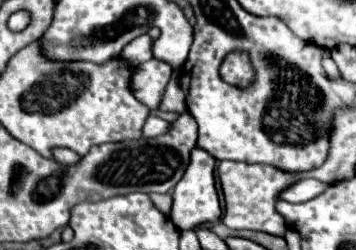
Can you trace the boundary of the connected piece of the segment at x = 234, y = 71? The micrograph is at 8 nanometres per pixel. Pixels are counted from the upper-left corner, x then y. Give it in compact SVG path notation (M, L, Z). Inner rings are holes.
M232 52L224 58L220 66L220 76L224 82L238 86L238 88L248 88L254 82L254 68L246 52Z

